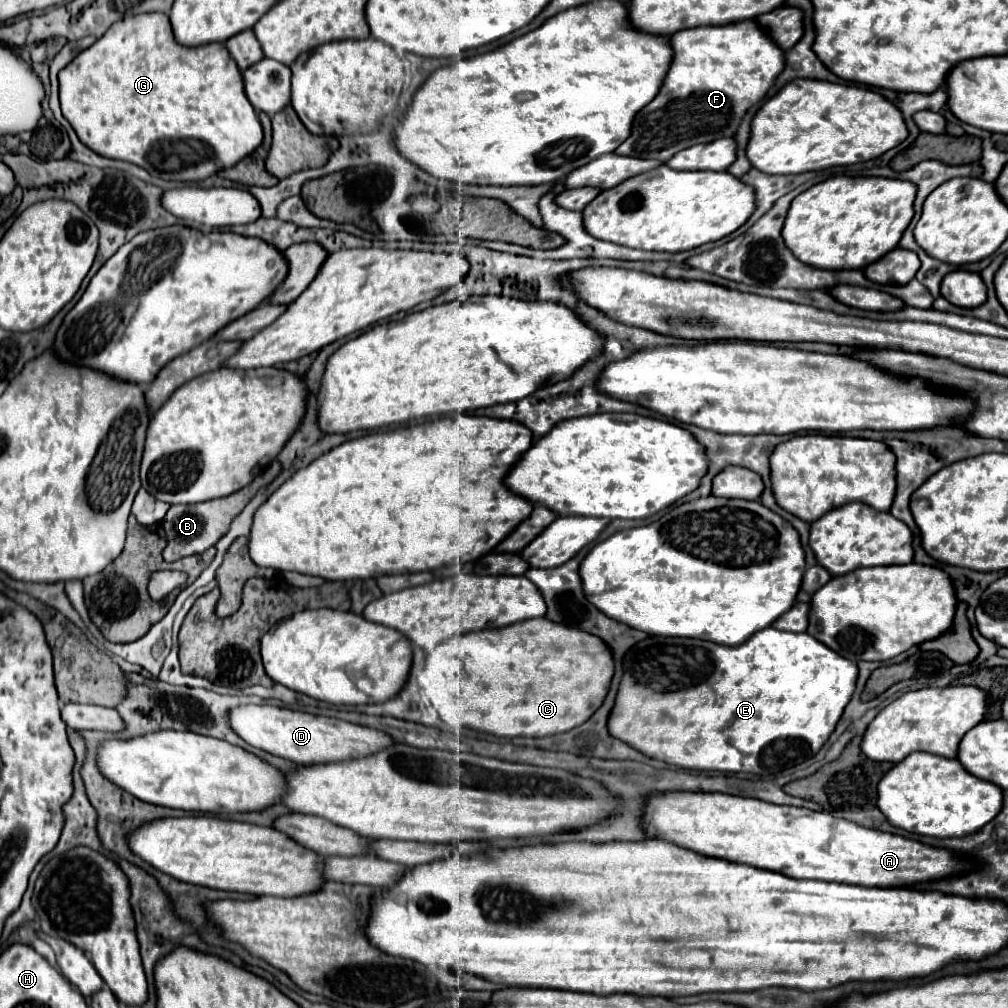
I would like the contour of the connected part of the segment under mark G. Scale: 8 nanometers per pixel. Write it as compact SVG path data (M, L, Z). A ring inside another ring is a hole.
M141 13L141 15L125 17L123 21L113 23L101 39L97 39L89 49L81 51L75 57L75 61L71 61L71 65L67 65L59 73L59 99L61 99L61 111L63 111L65 119L71 123L77 137L89 149L93 149L95 153L101 153L105 157L111 157L111 159L135 163L135 165L147 169L151 175L167 179L167 181L201 181L201 179L207 179L209 175L213 175L221 169L233 167L243 157L251 155L263 141L263 129L261 129L259 117L257 117L253 105L249 103L249 99L243 91L241 71L237 69L237 63L233 61L233 57L229 55L225 45L223 43L209 43L209 45L201 45L201 47L179 45L173 39L169 17L165 13Z

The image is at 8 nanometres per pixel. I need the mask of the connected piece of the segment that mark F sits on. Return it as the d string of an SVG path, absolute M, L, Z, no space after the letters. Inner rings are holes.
M737 21L735 25L685 29L671 35L669 43L673 49L673 59L665 75L665 81L657 97L637 113L631 135L615 149L617 155L655 159L667 163L675 153L687 147L711 143L721 137L733 137L745 111L765 97L775 77L783 71L783 51L759 29L755 21Z

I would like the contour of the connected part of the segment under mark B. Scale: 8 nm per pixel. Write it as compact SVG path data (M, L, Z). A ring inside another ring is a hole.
M277 463L269 465L265 469L265 473L257 475L251 481L251 485L247 485L247 487L243 487L243 489L227 495L227 497L213 499L213 501L205 501L205 503L195 503L195 505L173 505L167 511L165 519L163 519L163 529L165 529L165 535L167 535L167 547L163 551L163 559L165 561L177 561L181 557L189 557L189 555L195 555L195 553L203 553L209 547L213 547L219 541L219 537L223 537L223 533L227 533L231 519L239 511L243 511L243 507L257 493L257 489L263 487L263 485L269 485L275 477L277 477Z

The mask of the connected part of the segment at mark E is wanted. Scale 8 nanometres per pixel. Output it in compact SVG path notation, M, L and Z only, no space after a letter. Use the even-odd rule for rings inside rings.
M763 629L757 631L751 639L747 639L741 647L721 647L709 641L697 641L697 639L665 639L665 637L649 637L641 641L639 645L631 647L623 657L623 677L619 683L619 691L615 697L615 705L611 709L611 717L607 721L607 729L611 729L613 737L619 737L619 741L627 741L633 749L639 749L639 753L665 761L669 765L685 767L685 769L699 769L699 771L723 771L723 773L753 773L759 777L777 777L779 771L789 769L797 763L803 763L805 759L813 757L823 743L833 733L837 721L843 715L845 705L849 703L853 689L857 681L857 663L841 657L839 653L827 649L823 643L815 641L807 633L787 633L777 629Z

